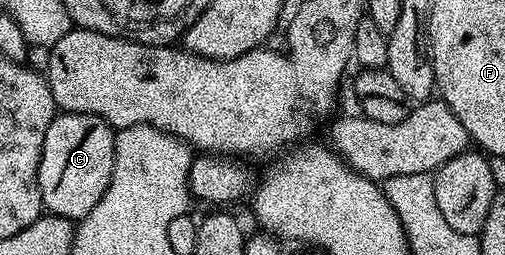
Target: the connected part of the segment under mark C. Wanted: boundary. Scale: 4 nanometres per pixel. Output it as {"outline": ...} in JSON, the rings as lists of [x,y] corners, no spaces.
{"outline":[[[59,112],[44,135],[38,168],[42,204],[55,217],[81,219],[100,203],[114,170],[115,128],[94,113]]]}

